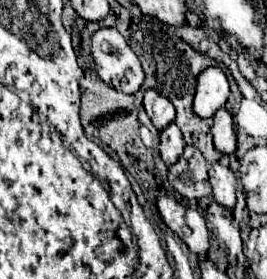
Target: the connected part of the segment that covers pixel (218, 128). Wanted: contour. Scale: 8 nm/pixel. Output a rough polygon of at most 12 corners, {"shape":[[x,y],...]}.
{"shape":[[219,109],[211,127],[219,153],[235,153],[235,129],[229,111]]}

